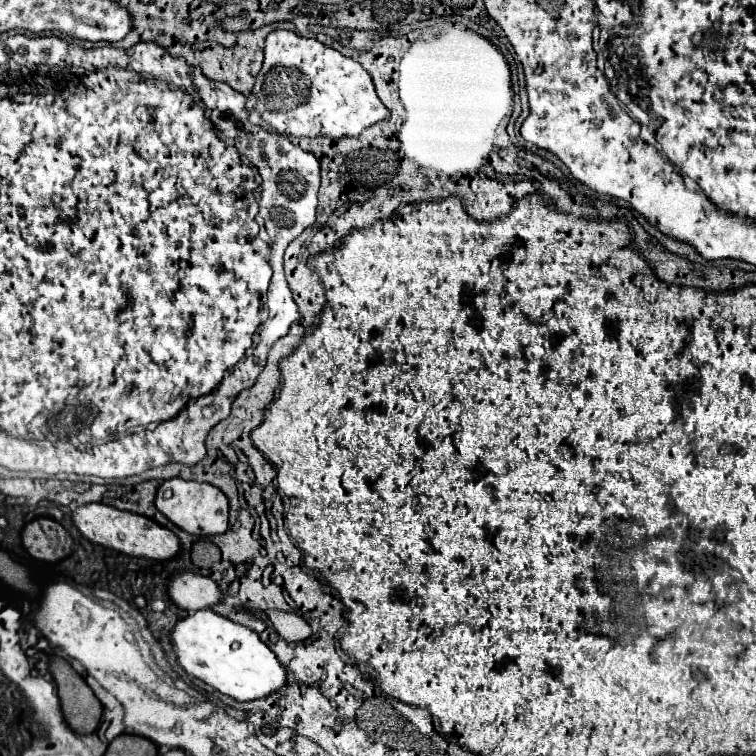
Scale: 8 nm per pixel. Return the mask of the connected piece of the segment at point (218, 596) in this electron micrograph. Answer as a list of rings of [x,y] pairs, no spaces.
[[[180,571],[170,579],[170,597],[178,607],[190,613],[210,609],[224,601],[224,593],[214,579],[190,571]]]

